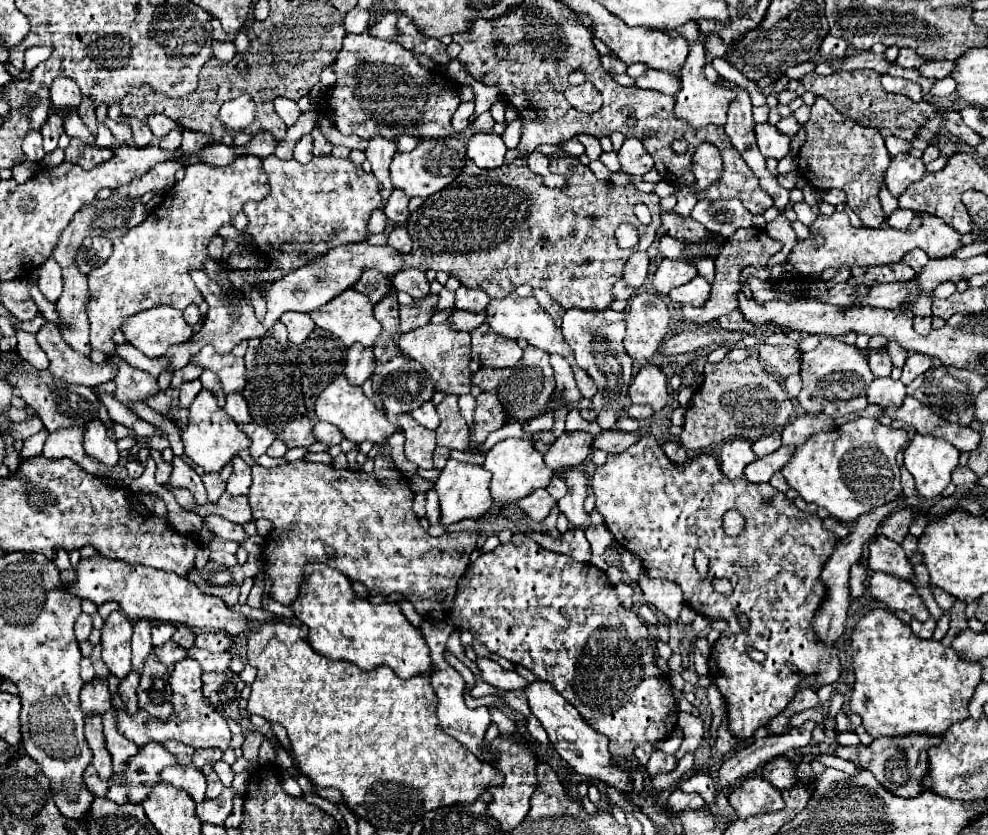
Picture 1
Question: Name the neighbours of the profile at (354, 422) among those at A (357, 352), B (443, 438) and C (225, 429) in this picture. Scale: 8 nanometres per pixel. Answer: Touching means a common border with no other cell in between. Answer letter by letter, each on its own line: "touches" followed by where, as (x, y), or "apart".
A: touches (350, 382)
B: apart
C: apart

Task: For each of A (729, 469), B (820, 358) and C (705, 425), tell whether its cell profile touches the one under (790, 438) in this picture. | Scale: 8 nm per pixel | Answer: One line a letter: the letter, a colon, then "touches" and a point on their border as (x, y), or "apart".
A: apart
B: touches (820, 413)
C: touches (786, 424)

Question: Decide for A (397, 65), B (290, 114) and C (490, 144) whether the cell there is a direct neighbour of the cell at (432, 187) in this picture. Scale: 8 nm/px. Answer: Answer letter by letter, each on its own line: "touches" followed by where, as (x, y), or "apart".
A: touches (436, 137)
B: apart
C: touches (466, 149)

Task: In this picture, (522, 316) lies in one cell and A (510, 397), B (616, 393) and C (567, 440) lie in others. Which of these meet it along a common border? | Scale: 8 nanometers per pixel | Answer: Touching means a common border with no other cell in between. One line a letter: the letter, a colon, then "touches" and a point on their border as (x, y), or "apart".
A: touches (539, 348)
B: touches (577, 364)
C: apart

